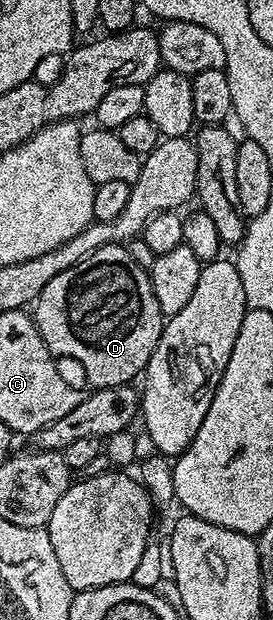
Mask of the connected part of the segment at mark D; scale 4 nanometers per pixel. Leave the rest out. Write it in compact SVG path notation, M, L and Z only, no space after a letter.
M122 243L100 247L68 271L60 271L44 287L32 316L55 358L71 357L86 372L94 389L129 385L133 377L141 378L164 324L149 272L132 259Z

